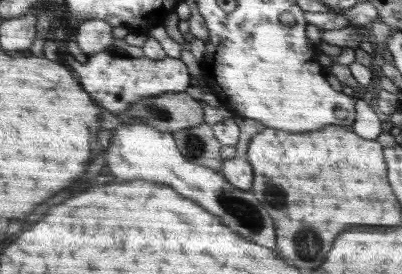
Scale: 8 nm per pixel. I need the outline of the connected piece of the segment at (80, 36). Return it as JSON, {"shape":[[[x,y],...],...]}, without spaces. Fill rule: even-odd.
{"shape":[[[93,19],[77,26],[77,43],[85,55],[108,50],[115,38],[111,33],[111,25],[106,20]]]}

